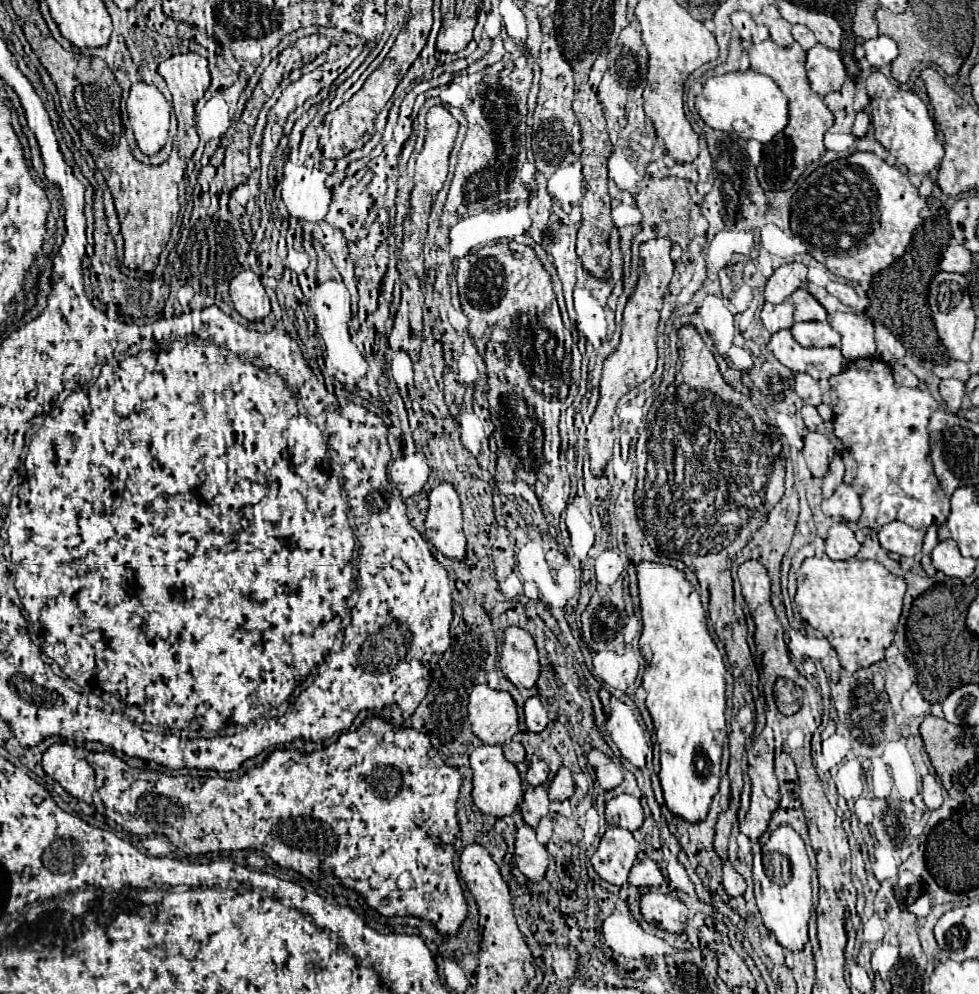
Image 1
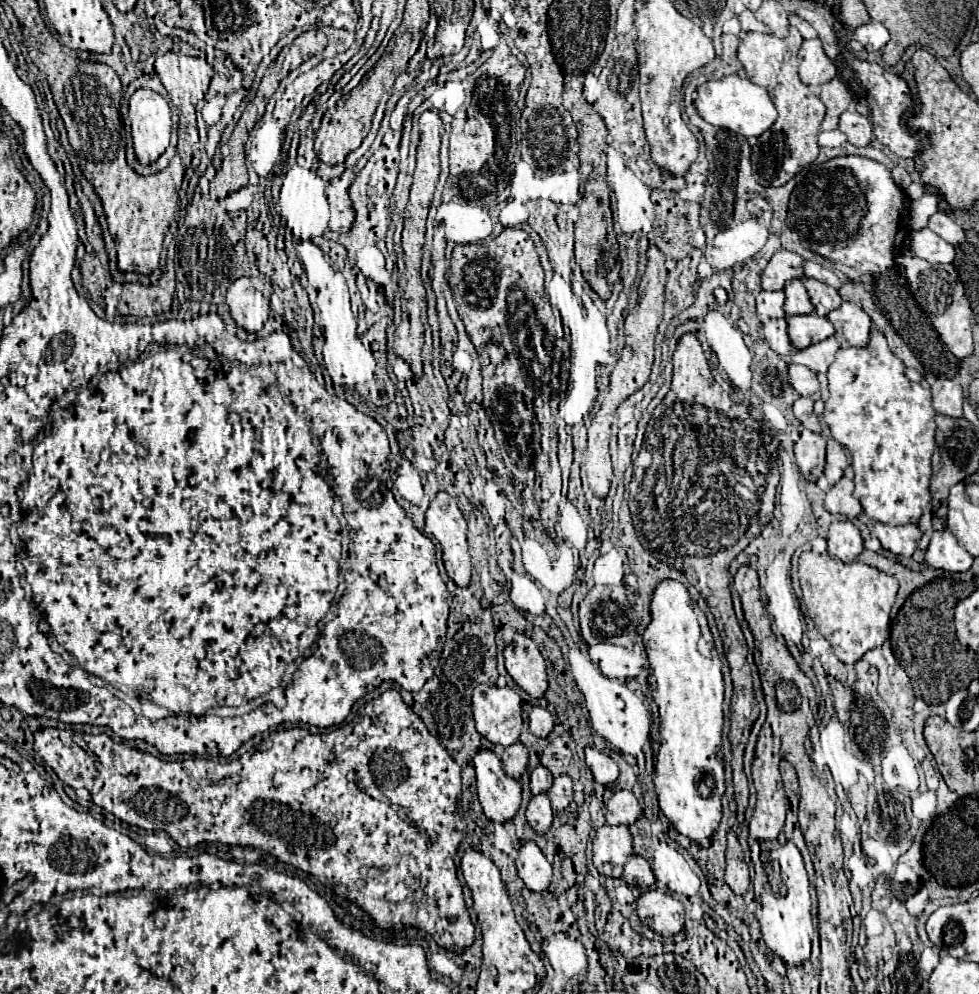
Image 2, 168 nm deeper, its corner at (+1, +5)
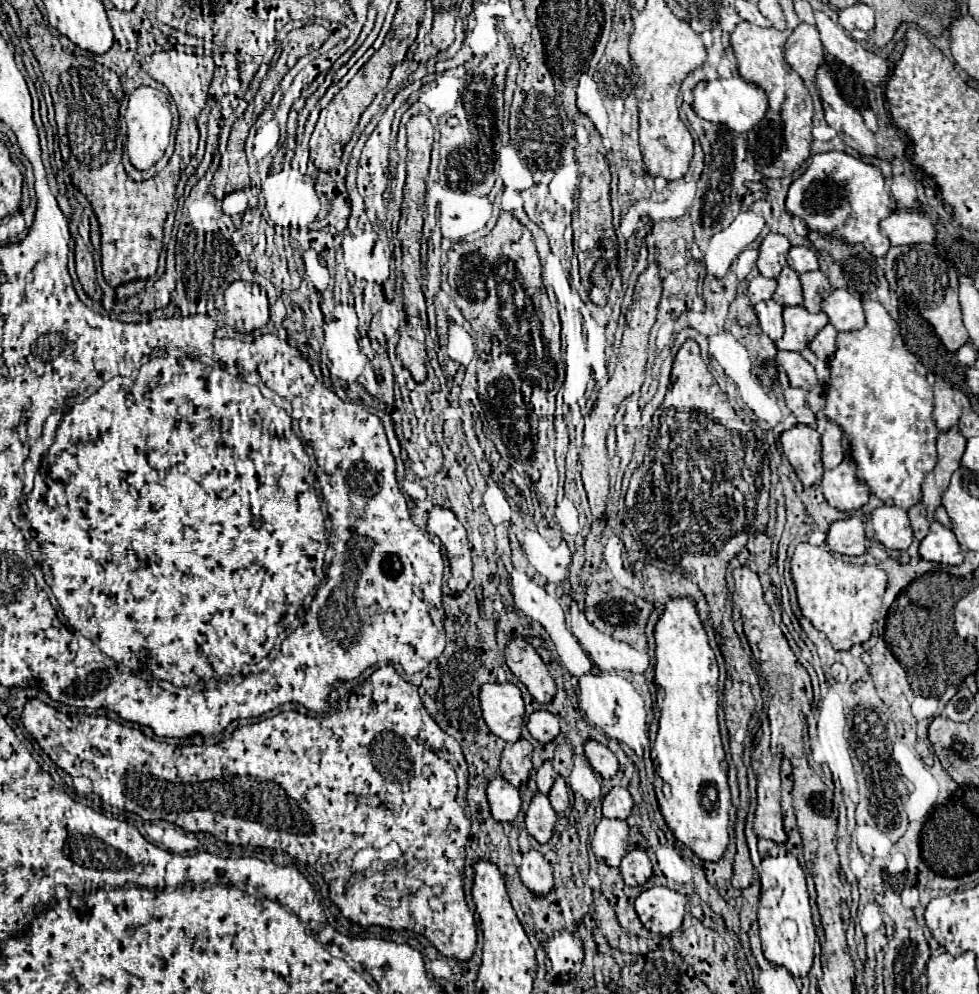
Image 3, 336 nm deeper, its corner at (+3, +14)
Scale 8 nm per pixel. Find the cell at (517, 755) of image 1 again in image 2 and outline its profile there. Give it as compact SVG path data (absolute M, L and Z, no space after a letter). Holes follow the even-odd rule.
M516 742L516 744L508 746L508 748L504 748L500 760L502 760L504 772L510 778L518 780L528 768L528 750L526 750L526 746L522 742Z

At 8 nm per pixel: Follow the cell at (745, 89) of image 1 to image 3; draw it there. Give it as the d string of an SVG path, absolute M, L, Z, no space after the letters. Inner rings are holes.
M732 75L730 79L716 79L716 81L700 81L694 87L694 111L698 117L704 117L706 121L712 123L722 123L728 125L730 129L736 129L738 133L750 131L768 111L768 95L766 91L742 79L740 75Z

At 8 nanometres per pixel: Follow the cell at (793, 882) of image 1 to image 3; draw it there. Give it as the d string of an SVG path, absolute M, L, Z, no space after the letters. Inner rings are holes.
M792 853L778 857L764 857L759 872L762 893L758 905L759 937L764 957L786 967L794 977L804 977L812 967L816 931L810 915L810 901L806 891L806 875Z

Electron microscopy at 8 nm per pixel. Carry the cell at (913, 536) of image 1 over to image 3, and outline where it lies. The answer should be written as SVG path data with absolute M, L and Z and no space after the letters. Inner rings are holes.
M876 507L872 511L872 525L876 531L876 539L888 547L906 551L912 543L912 527L908 521L908 513L900 507Z

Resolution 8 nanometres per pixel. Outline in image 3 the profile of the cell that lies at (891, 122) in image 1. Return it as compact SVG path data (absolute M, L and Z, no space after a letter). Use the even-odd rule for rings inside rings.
M814 11L816 27L820 31L820 41L828 55L850 67L860 75L862 81L872 87L880 87L888 81L888 61L880 55L866 51L858 41L846 35L846 31L834 23L826 13Z

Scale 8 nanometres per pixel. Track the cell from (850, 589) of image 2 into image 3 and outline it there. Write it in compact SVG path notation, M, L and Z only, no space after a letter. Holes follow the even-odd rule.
M800 543L792 555L792 579L796 585L798 605L800 605L802 615L830 639L834 649L846 651L852 645L864 643L870 639L874 617L882 605L882 595L888 583L888 575L878 565L852 565L852 563L842 561L840 555L828 551L826 547L814 547L810 543Z

